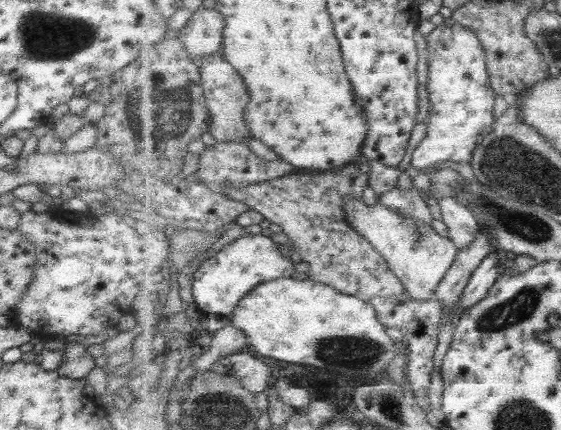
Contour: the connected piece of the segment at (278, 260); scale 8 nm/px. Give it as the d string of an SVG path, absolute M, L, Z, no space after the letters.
M262 234L246 235L228 244L213 257L205 259L194 273L192 281L193 298L200 313L231 316L242 298L260 284L292 277L296 272L295 258L284 256L278 245L272 238Z

